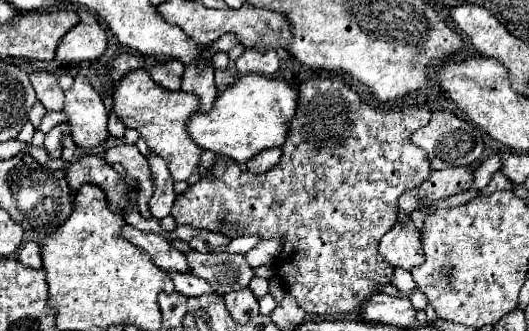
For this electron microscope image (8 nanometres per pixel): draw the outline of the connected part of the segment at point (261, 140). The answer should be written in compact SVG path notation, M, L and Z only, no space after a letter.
M256 73L242 75L216 99L210 113L198 113L190 117L188 133L198 147L216 151L238 163L244 163L244 159L250 159L264 149L282 147L286 143L298 99L298 87L288 81L270 79Z

